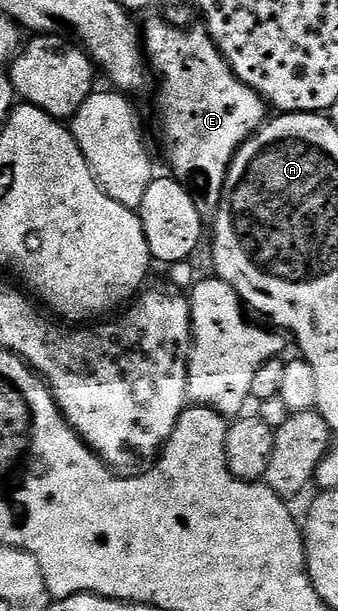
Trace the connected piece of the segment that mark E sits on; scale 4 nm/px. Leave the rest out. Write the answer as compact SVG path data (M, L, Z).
M151 16L148 18L151 19L148 20L147 27L144 25L141 30L141 41L143 43L146 61L149 63L154 77L155 74L159 77L159 126L167 133L167 158L171 161L170 173L178 178L179 181L190 190L197 204L197 212L201 212L201 216L204 220L211 220L214 219L215 214L219 210L219 205L221 204L223 185L227 179L227 169L231 167L231 161L235 159L236 152L259 131L259 127L262 126L264 122L268 121L269 113L267 114L267 110L269 111L269 103L267 103L256 90L249 88L249 84L245 84L232 72L231 65L224 60L223 54L218 47L215 46L214 39L211 38L211 35L206 29L178 30L177 27L170 26L170 24L163 19L166 17Z

